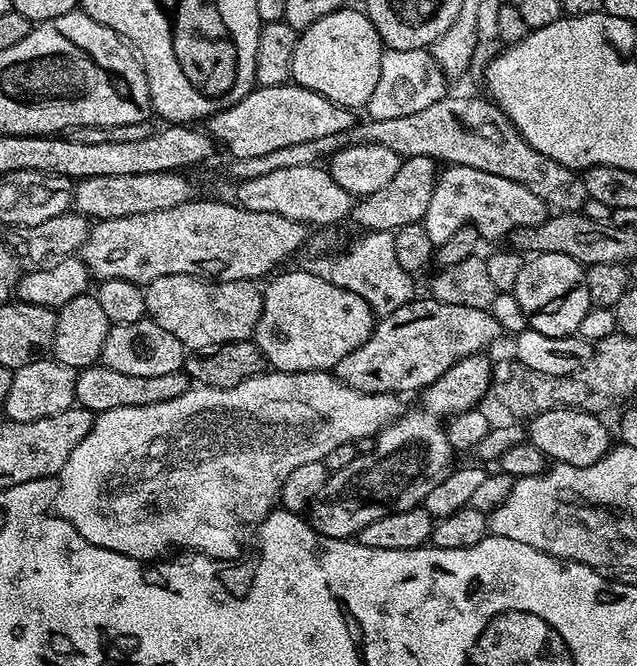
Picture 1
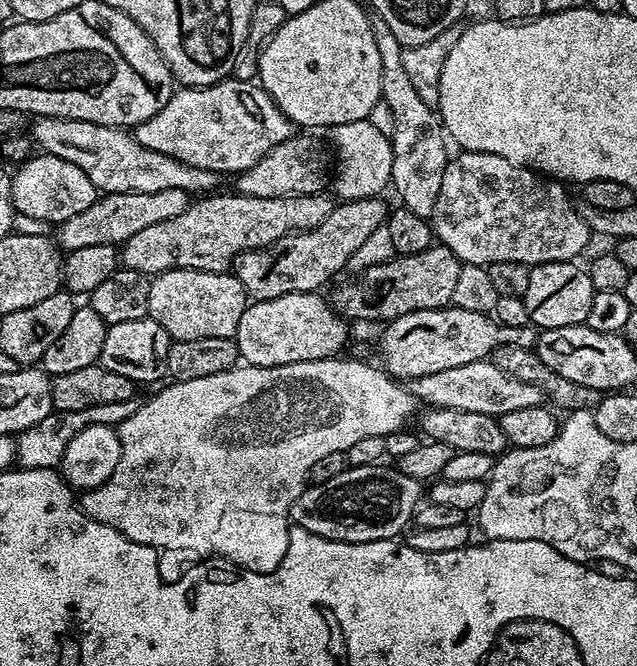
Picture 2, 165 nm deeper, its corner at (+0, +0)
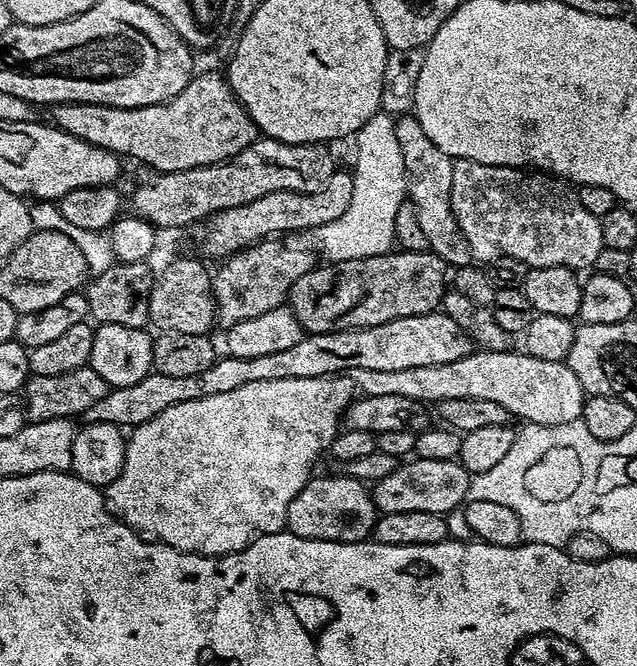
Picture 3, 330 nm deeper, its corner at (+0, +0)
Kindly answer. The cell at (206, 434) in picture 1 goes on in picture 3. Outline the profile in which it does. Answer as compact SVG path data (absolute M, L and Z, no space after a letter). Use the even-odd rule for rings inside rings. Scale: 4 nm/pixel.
M337 374L335 376L319 376L318 378L270 378L270 382L246 382L246 386L238 386L238 390L230 390L227 394L210 394L206 398L194 398L194 402L178 402L174 406L170 406L170 410L162 410L162 414L150 418L150 422L142 422L137 428L131 429L130 435L126 440L125 460L121 473L118 474L117 480L106 488L108 510L113 516L117 516L127 528L132 529L133 532L140 533L141 536L151 538L153 541L165 544L171 548L176 548L180 552L197 552L200 556L225 556L231 552L242 550L251 540L256 540L259 536L283 532L288 522L290 502L294 502L294 498L298 498L298 490L302 490L302 486L306 486L308 481L313 479L314 471L312 472L312 467L315 466L316 459L323 452L325 455L331 449L332 439L336 436L337 432L341 431L344 414L348 411L348 406L352 403L353 399L353 381L347 375Z

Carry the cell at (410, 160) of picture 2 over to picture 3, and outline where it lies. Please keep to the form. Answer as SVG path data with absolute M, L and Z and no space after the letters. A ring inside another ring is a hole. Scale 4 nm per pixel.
M401 115L397 119L396 129L398 130L398 146L402 149L402 162L406 162L406 178L408 179L407 199L411 200L414 210L418 210L418 222L422 226L422 231L426 233L428 251L438 254L438 258L442 258L442 262L449 269L455 270L469 267L473 263L472 251L466 242L466 234L462 234L462 230L454 218L454 210L452 209L453 157L448 156L442 150L438 150L438 146L434 146L434 142L430 142L426 130L422 130L422 126L416 120L415 115Z

